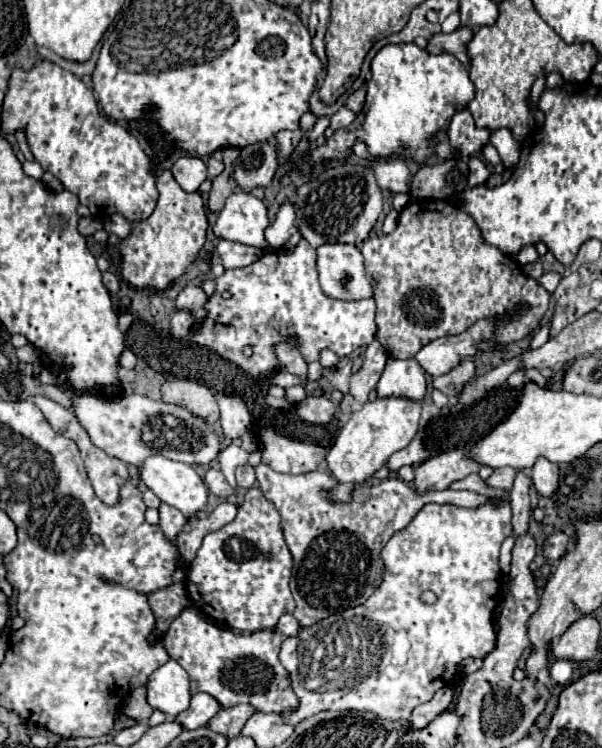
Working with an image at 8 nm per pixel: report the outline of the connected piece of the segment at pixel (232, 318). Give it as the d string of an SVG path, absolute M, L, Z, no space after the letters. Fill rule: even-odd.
M304 238L292 250L270 252L246 268L224 270L222 276L214 278L214 282L216 282L216 290L208 298L208 304L204 304L206 318L202 318L198 328L190 334L190 342L204 346L208 350L214 350L218 356L238 364L252 378L258 378L262 372L276 372L280 368L280 360L276 356L276 344L280 342L294 344L306 362L314 362L314 360L320 360L320 352L324 348L336 352L338 356L348 356L356 348L368 346L376 336L376 322L374 322L376 302L372 298L332 300L330 296L324 296L318 282L318 272L316 272L316 248L312 248ZM224 290L232 294L230 300L222 298ZM246 346L254 350L250 358L244 356L242 352Z

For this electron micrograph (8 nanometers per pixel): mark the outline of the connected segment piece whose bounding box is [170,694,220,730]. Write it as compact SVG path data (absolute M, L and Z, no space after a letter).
M194 694L188 710L180 712L180 716L174 716L170 720L176 720L184 730L196 730L200 726L206 726L208 720L212 720L212 716L216 716L218 710L220 706L212 696Z

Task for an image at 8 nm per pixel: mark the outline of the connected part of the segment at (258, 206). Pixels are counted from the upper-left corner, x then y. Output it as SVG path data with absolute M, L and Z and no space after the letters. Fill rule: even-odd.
M234 192L232 198L226 200L226 206L218 214L212 232L218 238L234 240L240 244L266 248L264 228L268 226L268 212L262 200L252 196L250 192Z

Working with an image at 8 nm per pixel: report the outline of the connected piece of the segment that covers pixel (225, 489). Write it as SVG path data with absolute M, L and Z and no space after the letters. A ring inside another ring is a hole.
M208 468L206 470L206 476L204 476L204 482L208 486L208 490L220 498L226 498L230 494L234 494L234 490L228 486L228 482L224 480L224 474L216 468Z

